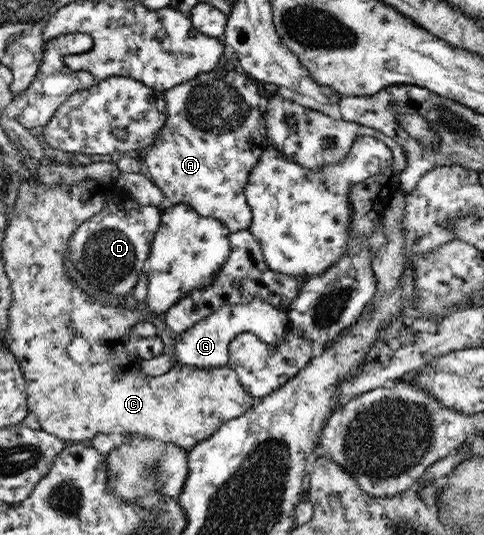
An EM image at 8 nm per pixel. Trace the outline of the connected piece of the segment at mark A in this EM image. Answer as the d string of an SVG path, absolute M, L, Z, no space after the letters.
M221 69L202 73L164 91L168 119L160 133L157 133L151 150L145 155L143 165L147 165L151 179L161 189L168 204L189 204L201 217L224 222L232 233L249 229L253 215L248 198L245 197L245 187L249 183L249 173L253 171L265 148L260 129L265 90L263 85L247 75Z

